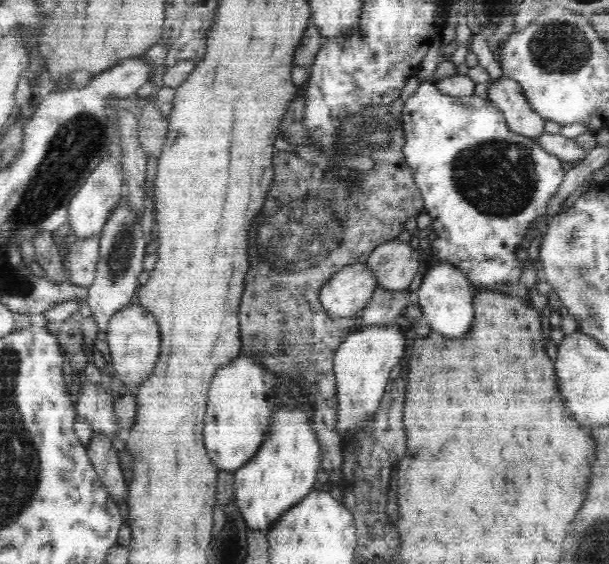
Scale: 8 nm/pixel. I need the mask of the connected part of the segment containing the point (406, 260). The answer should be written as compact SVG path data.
M390 240L381 243L370 254L366 264L378 279L378 288L386 292L408 290L420 267L420 257L415 243Z

